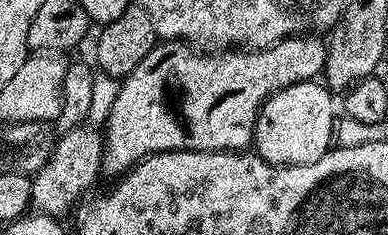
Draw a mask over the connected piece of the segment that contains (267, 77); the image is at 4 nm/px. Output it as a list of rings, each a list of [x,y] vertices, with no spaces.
[[[319,35],[286,37],[284,41],[278,41],[277,44],[271,45],[267,49],[257,49],[254,51],[223,51],[218,55],[212,55],[207,51],[200,51],[198,48],[192,47],[190,44],[182,41],[163,41],[162,43],[157,43],[153,47],[153,51],[149,51],[149,55],[145,55],[145,59],[141,59],[141,63],[137,63],[137,67],[133,67],[131,74],[122,78],[119,86],[117,103],[113,103],[113,111],[109,111],[109,115],[105,122],[102,172],[104,174],[115,173],[114,175],[122,175],[128,173],[134,165],[139,164],[139,162],[145,160],[147,157],[152,157],[155,153],[175,153],[178,149],[205,151],[206,153],[226,153],[228,151],[246,150],[255,140],[255,124],[259,118],[259,109],[262,107],[263,102],[266,101],[272,93],[281,91],[293,83],[301,83],[302,81],[310,81],[318,78],[326,67],[326,53],[327,41]]]

